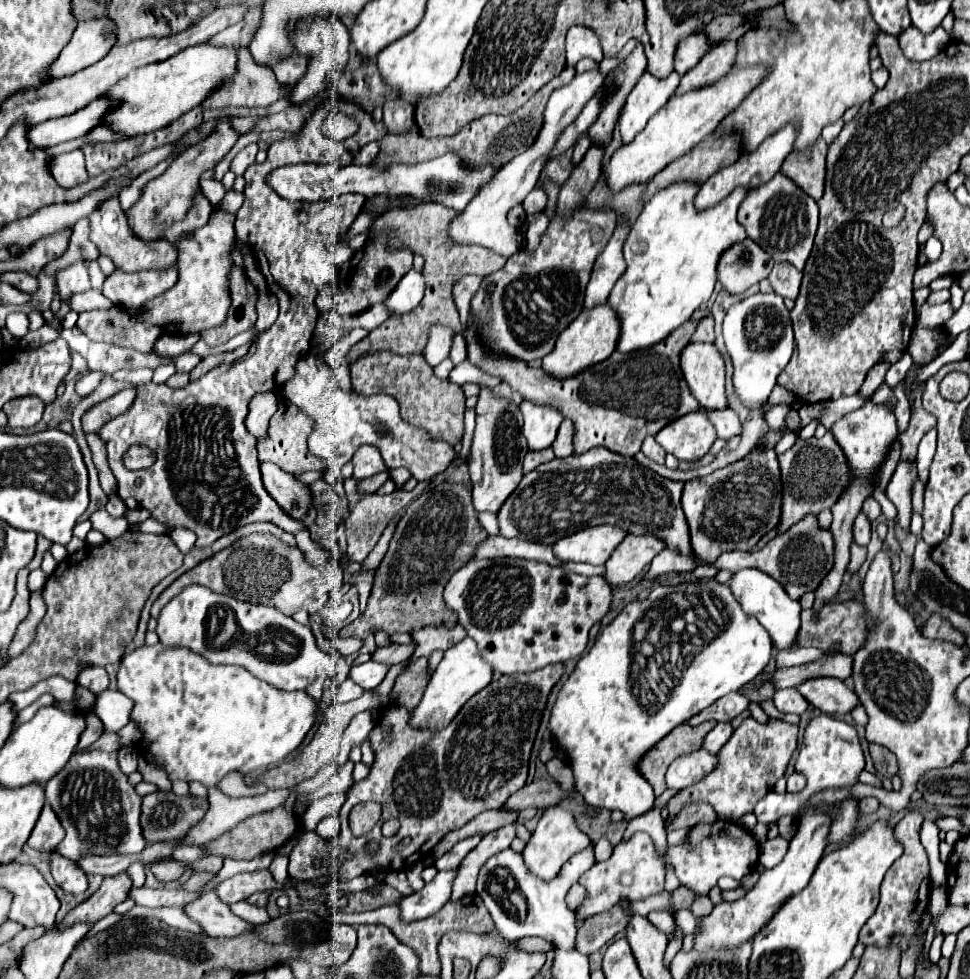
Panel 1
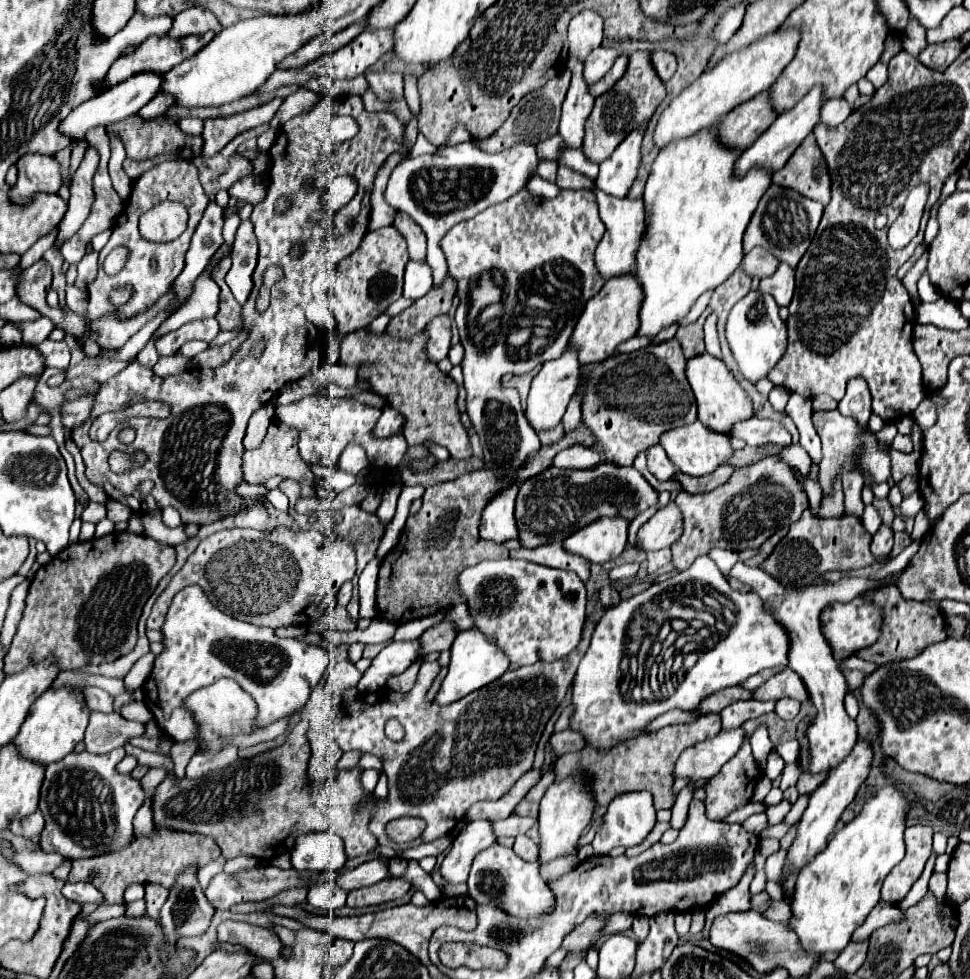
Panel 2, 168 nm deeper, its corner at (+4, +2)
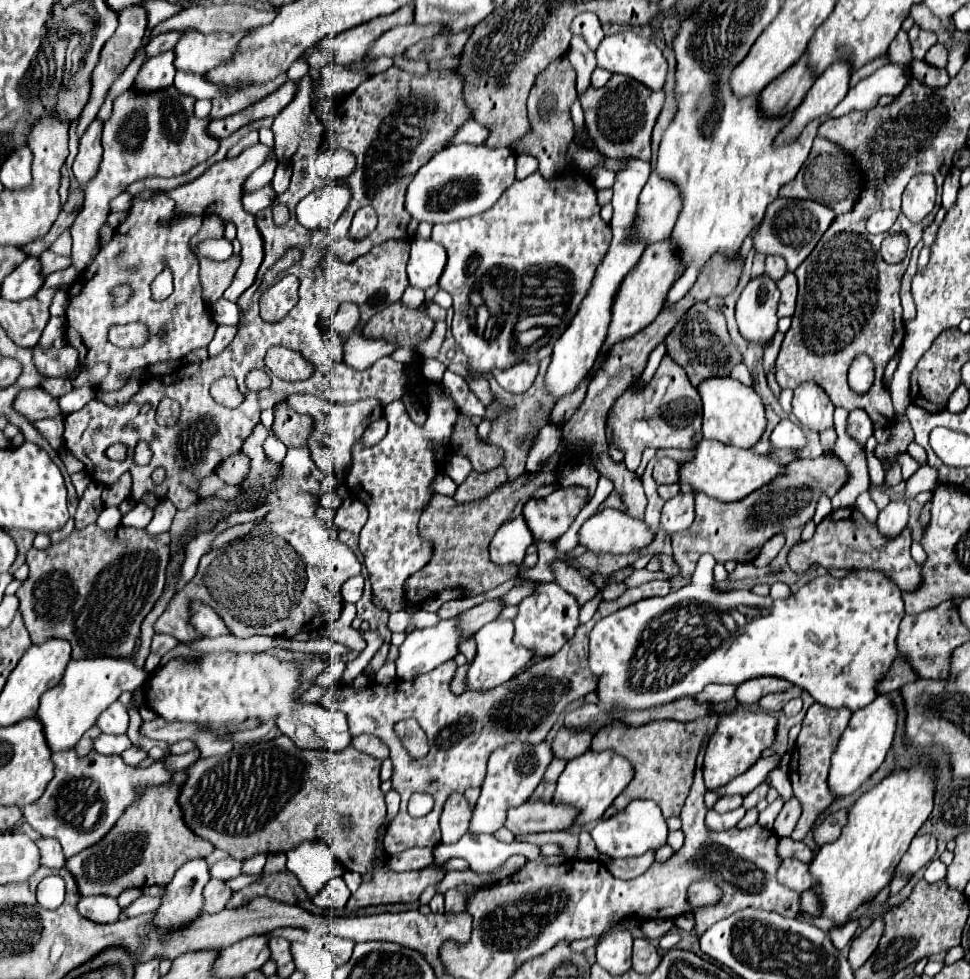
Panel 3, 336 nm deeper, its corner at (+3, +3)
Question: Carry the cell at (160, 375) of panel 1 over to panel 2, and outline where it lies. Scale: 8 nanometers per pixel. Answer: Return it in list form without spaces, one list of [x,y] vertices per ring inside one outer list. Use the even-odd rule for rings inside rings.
[[[153,341],[148,342],[148,344],[139,352],[138,356],[136,356],[136,360],[140,364],[150,369],[156,364],[158,358],[159,355]]]

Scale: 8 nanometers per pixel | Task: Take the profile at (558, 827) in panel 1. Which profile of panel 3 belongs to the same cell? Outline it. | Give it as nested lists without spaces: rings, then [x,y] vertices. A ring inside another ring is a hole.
[[[587,751],[575,759],[571,759],[565,767],[565,771],[557,779],[557,789],[553,795],[555,805],[569,805],[577,809],[577,819],[573,821],[575,827],[591,825],[595,823],[605,809],[613,803],[613,799],[625,789],[629,779],[633,777],[633,767],[629,761],[625,761],[621,755],[613,751]]]

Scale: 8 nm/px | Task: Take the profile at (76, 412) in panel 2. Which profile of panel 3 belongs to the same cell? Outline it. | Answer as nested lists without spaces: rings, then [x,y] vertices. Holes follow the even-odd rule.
[[[27,389],[27,391],[21,391],[17,395],[17,399],[15,399],[15,409],[19,413],[27,415],[31,421],[61,415],[59,399],[51,397],[43,389]]]

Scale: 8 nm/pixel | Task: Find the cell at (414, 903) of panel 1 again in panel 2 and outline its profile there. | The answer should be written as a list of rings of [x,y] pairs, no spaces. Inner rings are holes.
[[[486,820],[470,822],[458,834],[450,852],[446,854],[442,862],[442,876],[448,882],[466,882],[474,856],[480,850],[492,846],[494,842],[496,842],[496,834],[494,834],[492,822],[486,822]]]

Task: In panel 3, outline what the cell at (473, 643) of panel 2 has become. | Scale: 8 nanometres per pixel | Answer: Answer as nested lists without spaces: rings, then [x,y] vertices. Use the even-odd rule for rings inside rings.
[[[495,619],[491,623],[487,623],[485,627],[481,627],[473,635],[473,639],[477,645],[477,653],[475,653],[473,661],[469,661],[469,669],[467,669],[467,677],[465,677],[465,685],[469,691],[493,689],[493,687],[513,679],[517,673],[521,673],[525,669],[525,663],[533,657],[529,649],[517,647],[513,643],[513,623],[511,621]]]

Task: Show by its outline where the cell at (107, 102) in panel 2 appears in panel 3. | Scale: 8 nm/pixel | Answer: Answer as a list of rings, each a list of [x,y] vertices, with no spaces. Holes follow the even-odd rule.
[[[173,51],[159,53],[157,57],[151,57],[141,67],[141,71],[137,73],[131,89],[135,93],[141,93],[141,95],[155,93],[155,91],[161,91],[161,89],[167,89],[169,85],[173,85],[173,77],[175,77]]]

